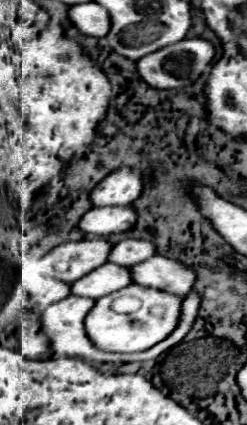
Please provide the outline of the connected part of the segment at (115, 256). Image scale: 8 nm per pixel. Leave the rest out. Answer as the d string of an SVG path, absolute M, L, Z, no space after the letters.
M124 239L120 243L116 243L108 255L108 261L114 265L136 265L146 261L148 257L152 257L156 251L156 247L150 241L142 241L142 239Z

